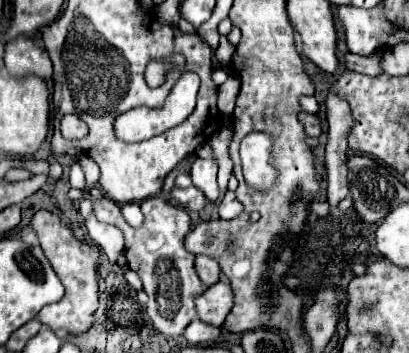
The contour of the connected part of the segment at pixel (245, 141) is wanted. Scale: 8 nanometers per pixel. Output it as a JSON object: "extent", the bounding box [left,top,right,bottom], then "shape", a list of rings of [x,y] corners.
{"extent":[239,131,278,189],"shape":[[[252,131],[242,139],[239,148],[242,173],[252,189],[272,189],[278,177],[278,169],[272,165],[272,149],[274,137],[266,131]]]}

